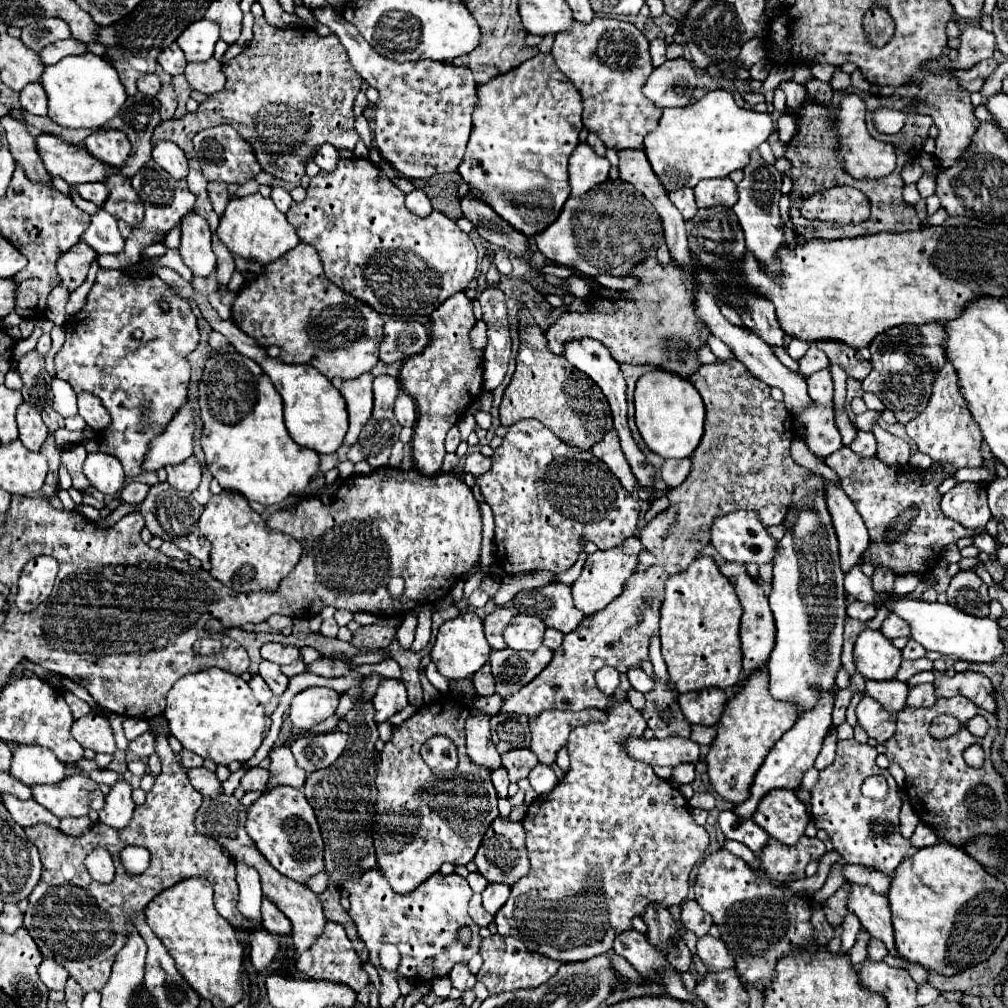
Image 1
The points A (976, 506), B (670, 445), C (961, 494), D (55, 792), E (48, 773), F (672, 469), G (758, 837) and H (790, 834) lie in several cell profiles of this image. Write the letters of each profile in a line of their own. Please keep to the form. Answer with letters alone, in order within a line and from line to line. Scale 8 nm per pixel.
A C
B
D
E
F
G
H

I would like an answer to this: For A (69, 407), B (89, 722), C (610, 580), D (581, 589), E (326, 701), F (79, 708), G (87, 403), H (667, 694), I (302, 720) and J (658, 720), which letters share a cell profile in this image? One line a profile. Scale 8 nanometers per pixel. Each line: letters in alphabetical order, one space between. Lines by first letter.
A
B
C D
E I
F
G
H J

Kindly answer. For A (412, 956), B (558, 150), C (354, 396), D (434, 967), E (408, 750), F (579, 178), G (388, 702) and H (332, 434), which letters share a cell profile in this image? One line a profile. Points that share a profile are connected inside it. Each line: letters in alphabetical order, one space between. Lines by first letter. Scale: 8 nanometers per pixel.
A D
B
C
E
F
G
H

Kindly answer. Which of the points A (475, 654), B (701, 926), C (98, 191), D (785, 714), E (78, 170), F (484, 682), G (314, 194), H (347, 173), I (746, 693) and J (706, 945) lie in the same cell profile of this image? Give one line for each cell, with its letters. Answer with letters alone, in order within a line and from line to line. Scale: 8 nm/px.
A
B
C
D I
E
F
G H
J

